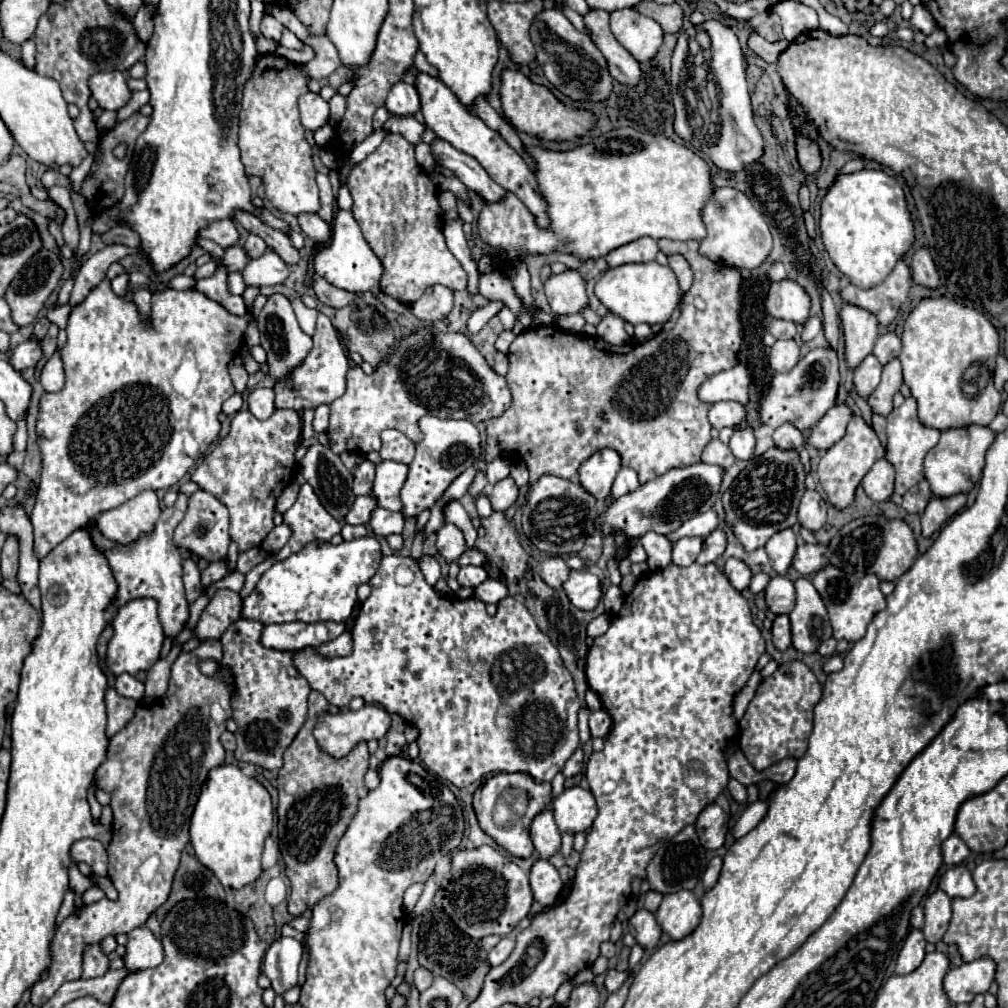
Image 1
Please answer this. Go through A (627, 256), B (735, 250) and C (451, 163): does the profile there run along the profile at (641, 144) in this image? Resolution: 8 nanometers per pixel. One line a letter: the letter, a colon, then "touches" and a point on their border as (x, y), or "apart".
A: touches (631, 241)
B: touches (702, 217)
C: touches (499, 200)

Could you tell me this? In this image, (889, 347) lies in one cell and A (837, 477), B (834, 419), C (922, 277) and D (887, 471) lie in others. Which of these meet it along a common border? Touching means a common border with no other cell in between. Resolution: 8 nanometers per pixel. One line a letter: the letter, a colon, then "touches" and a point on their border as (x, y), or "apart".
A: apart
B: apart
C: apart
D: apart

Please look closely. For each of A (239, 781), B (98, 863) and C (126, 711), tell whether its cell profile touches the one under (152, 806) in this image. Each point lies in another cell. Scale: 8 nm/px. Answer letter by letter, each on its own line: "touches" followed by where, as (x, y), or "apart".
A: touches (197, 800)
B: touches (108, 860)
C: touches (126, 725)

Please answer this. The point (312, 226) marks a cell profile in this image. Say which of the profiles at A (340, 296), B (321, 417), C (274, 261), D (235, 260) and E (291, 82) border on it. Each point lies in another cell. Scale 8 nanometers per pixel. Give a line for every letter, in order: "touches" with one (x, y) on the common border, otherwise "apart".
A: apart
B: apart
C: apart
D: apart
E: touches (307, 213)

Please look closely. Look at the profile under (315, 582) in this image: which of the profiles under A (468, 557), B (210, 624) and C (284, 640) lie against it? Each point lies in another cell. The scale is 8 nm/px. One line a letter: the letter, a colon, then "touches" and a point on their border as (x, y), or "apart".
A: apart
B: touches (242, 607)
C: touches (306, 622)

